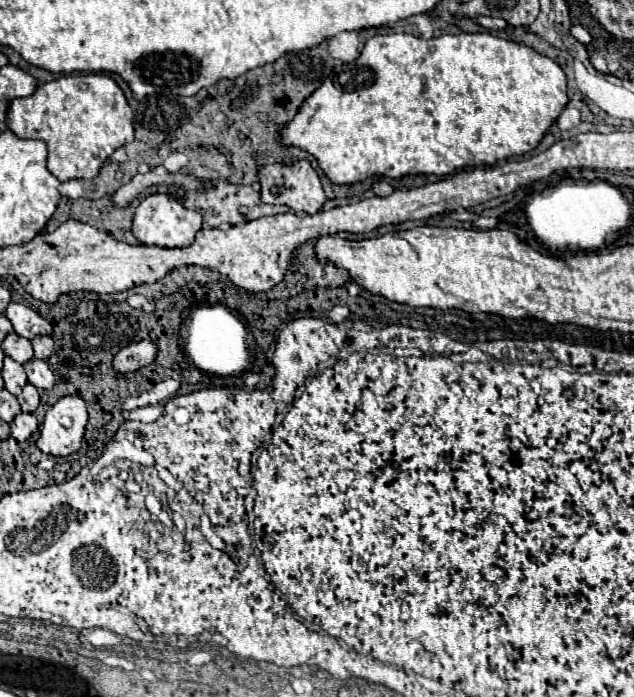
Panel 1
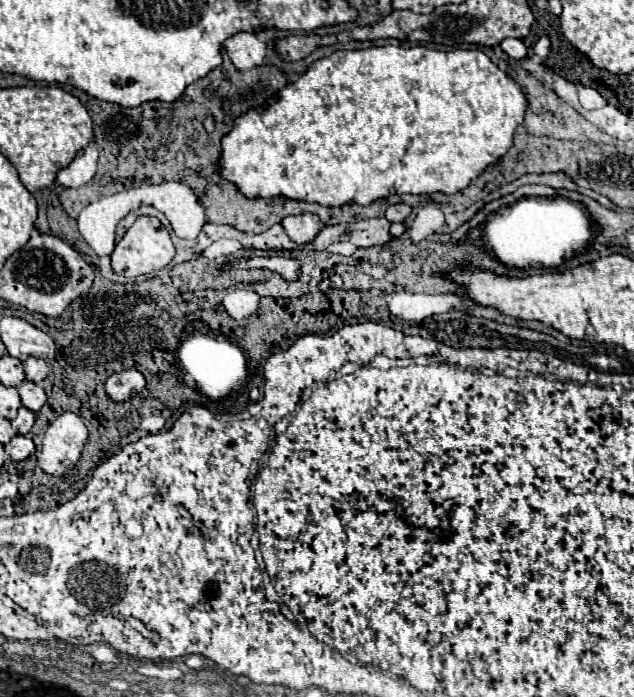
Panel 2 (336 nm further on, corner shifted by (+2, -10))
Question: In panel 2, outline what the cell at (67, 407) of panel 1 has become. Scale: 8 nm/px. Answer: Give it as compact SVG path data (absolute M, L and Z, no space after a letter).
M76 413L60 415L44 433L38 465L50 475L64 475L80 459L86 437L88 429Z

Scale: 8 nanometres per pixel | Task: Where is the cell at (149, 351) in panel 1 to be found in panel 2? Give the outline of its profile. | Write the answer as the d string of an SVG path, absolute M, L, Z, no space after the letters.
M126 369L122 373L114 373L106 379L106 393L114 401L128 401L132 395L144 389L146 381L138 369Z

